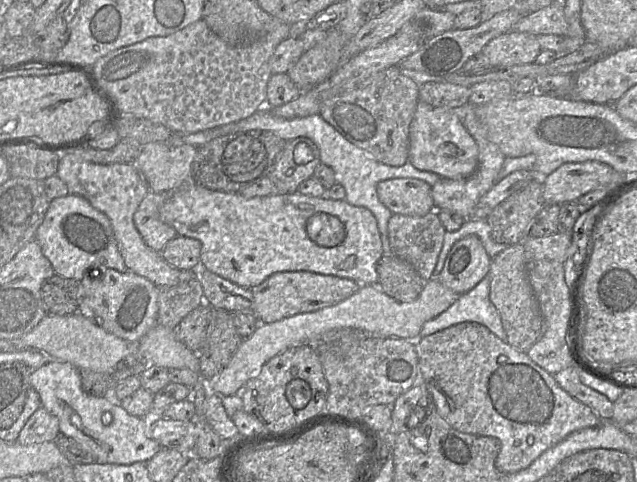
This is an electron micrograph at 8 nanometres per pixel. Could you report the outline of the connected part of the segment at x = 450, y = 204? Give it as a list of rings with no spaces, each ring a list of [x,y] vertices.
[[[470,102],[454,109],[463,126],[478,146],[478,165],[473,174],[462,179],[440,178],[432,185],[432,197],[435,210],[447,210],[459,214],[465,220],[471,218],[479,200],[498,181],[498,176],[506,156],[499,147],[489,140],[487,133],[475,113],[475,105]]]

